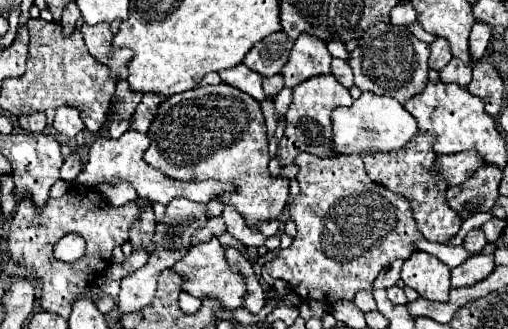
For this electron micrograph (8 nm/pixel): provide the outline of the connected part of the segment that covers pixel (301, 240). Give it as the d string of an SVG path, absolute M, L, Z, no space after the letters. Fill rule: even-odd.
M301 154L295 164L299 166L297 182L299 194L289 206L289 214L297 224L297 234L287 250L281 250L277 258L265 262L265 270L271 278L281 278L293 286L305 300L321 300L333 304L337 300L353 300L359 290L371 290L377 274L393 260L407 260L415 250L413 242L423 238L415 226L409 202L399 194L379 188L371 182L363 170L359 154L345 154L335 158L315 158Z

